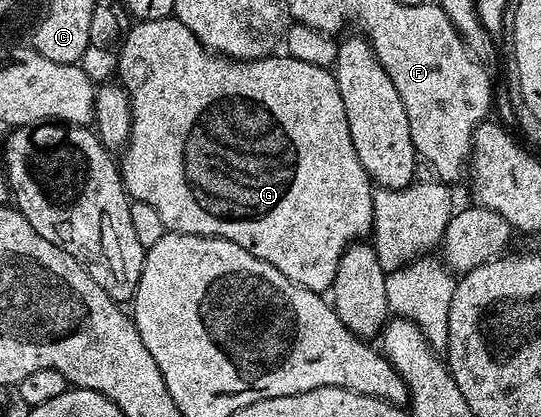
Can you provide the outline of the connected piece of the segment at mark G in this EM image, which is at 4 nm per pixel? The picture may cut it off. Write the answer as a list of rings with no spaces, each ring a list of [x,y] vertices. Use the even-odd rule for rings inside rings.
[[[175,16],[163,20],[138,21],[133,25],[137,26],[131,27],[130,30],[128,27],[124,31],[123,41],[120,43],[121,55],[117,58],[118,76],[116,75],[120,85],[129,93],[129,145],[119,158],[125,193],[134,202],[151,204],[151,208],[155,208],[155,212],[159,212],[159,217],[163,219],[166,231],[175,234],[202,234],[208,238],[226,238],[239,244],[239,248],[247,248],[251,256],[259,256],[259,260],[279,268],[279,272],[283,272],[287,280],[308,290],[328,291],[335,280],[335,272],[345,249],[353,242],[364,239],[372,231],[375,189],[352,144],[347,114],[340,98],[336,77],[326,67],[307,64],[303,60],[288,56],[238,60],[226,58],[224,54],[215,54],[205,49],[205,45],[193,35],[191,28],[187,28]]]

